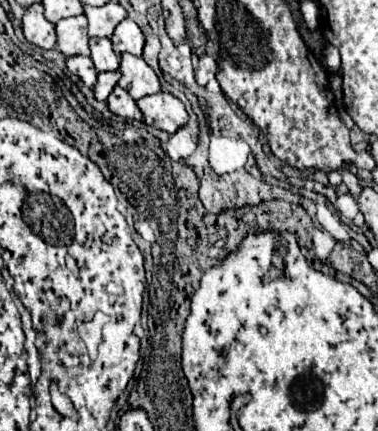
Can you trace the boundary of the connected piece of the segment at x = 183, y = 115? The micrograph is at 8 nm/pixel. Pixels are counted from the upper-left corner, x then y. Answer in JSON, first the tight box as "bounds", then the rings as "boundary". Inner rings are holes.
{"bounds":[137,93,187,133],"boundary":[[[155,93],[141,97],[137,107],[143,113],[143,121],[155,129],[175,133],[187,123],[187,111],[183,103],[171,93]]]}

